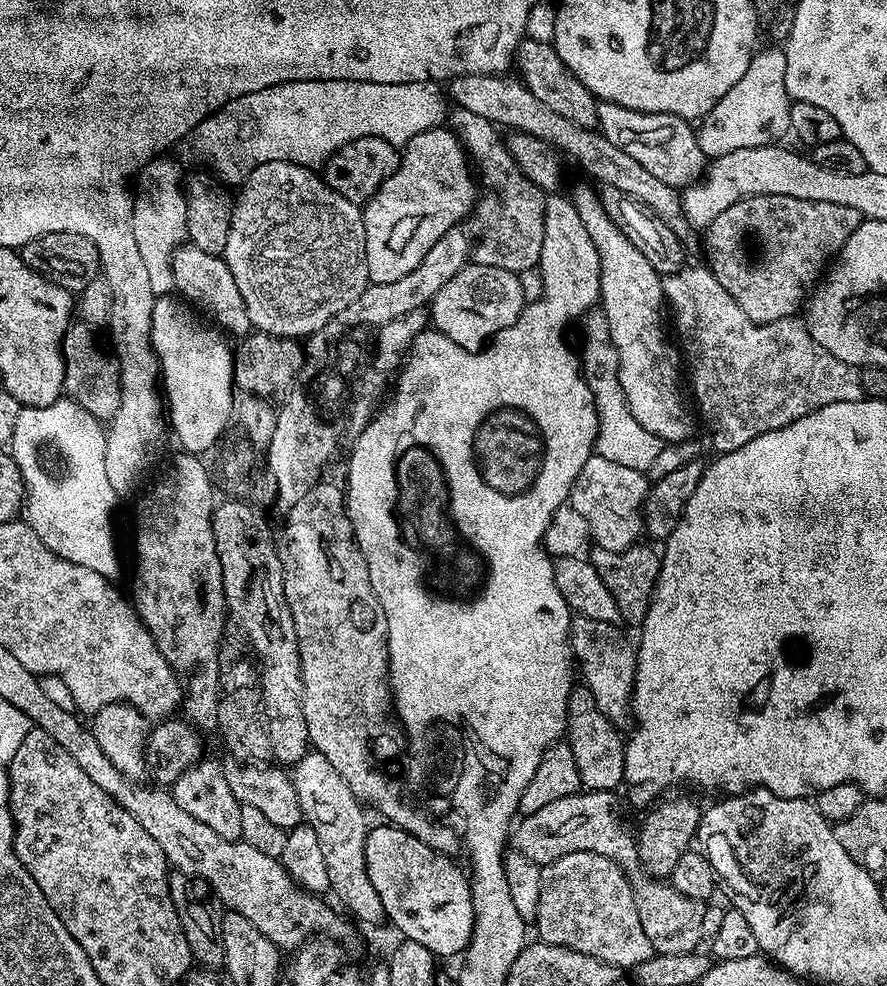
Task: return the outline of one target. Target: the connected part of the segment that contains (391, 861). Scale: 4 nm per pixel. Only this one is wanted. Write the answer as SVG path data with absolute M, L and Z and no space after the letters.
M380 822L380 825L373 827L369 831L366 838L366 874L370 874L370 882L374 886L374 890L378 890L378 898L382 898L382 906L384 907L384 915L392 924L401 932L400 936L405 940L413 940L418 942L419 945L424 946L428 951L432 952L436 958L442 958L442 956L452 956L455 954L463 953L467 948L470 938L472 937L472 931L474 930L474 906L472 905L472 886L469 877L455 864L451 855L436 852L430 846L426 846L426 842L422 842L418 838L414 838L406 830L397 828L387 822Z

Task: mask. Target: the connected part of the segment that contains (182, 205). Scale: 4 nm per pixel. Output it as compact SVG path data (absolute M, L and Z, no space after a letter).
M170 156L149 160L134 178L131 210L134 242L149 273L150 288L157 297L173 291L172 255L187 239L186 200L181 182L180 168Z

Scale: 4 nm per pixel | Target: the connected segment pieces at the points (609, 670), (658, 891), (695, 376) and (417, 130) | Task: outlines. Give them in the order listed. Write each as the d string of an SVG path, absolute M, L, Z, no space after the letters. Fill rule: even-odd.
M576 614L572 617L570 633L572 654L579 661L579 675L580 672L584 675L583 687L588 688L590 694L594 694L598 710L602 710L602 714L606 714L606 718L610 718L610 722L617 726L629 723L632 687L636 673L636 650L633 641L630 642L624 637L623 630L625 631L619 623L598 622L598 618Z
M647 874L639 875L631 877L632 893L634 894L634 902L638 906L638 922L642 922L642 931L646 934L646 938L650 938L653 953L686 954L687 952L696 952L701 947L699 946L700 940L705 939L702 930L702 914L706 907L705 901L695 900L678 890L674 890L671 883L665 882L663 879Z
M685 266L663 277L663 281L670 320L671 323L672 320L676 323L675 339L686 365L690 396L694 401L699 423L708 431L708 440L716 447L717 453L738 450L738 446L746 446L750 438L778 430L794 422L799 416L805 416L822 406L865 399L860 368L842 362L842 358L834 358L830 350L822 350L822 346L818 346L818 342L814 342L814 338L808 333L807 323L803 319L787 316L778 322L755 324L750 318L746 318L746 310L742 310L742 306L738 306L738 302L734 302L734 298L726 294L726 286L722 286L718 278L714 278L711 268L707 266Z
M295 80L275 84L266 90L254 90L226 102L226 106L207 116L197 126L195 132L191 133L190 141L193 150L212 163L211 171L228 186L243 184L253 170L266 162L288 160L292 164L316 170L324 166L340 148L363 136L381 136L386 142L403 146L418 134L441 127L446 120L446 96L440 93L440 88L439 83L431 80L397 84L357 80ZM388 120L408 121L405 124L391 124Z

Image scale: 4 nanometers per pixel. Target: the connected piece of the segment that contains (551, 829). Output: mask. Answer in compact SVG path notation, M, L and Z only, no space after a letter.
M581 790L575 792L573 796L558 798L555 802L549 802L547 806L542 806L542 810L534 810L534 814L523 817L515 825L510 836L510 844L515 851L521 852L530 862L538 865L546 865L554 862L558 858L566 858L566 854L575 852L597 852L606 858L610 858L626 874L640 872L642 865L638 858L638 846L636 836L620 821L620 808L616 805L615 791L610 792L590 792Z

